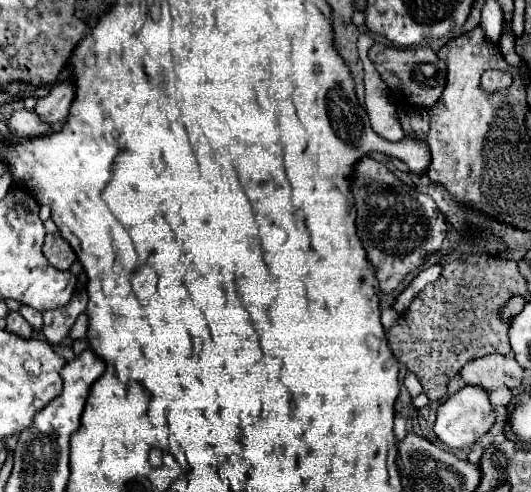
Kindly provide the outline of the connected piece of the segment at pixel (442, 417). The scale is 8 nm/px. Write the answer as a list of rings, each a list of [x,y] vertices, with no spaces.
[[[464,386],[438,406],[434,432],[450,448],[470,448],[482,434],[490,430],[490,426],[494,424],[494,418],[496,416],[494,416],[488,392],[480,386]]]

